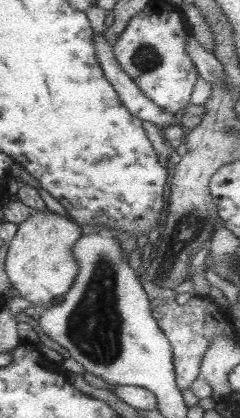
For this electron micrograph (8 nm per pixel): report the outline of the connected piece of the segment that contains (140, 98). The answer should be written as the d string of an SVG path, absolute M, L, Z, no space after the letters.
M103 34L95 35L92 39L93 48L95 48L95 60L99 63L99 68L101 68L105 80L117 93L123 107L133 117L141 121L149 121L159 129L163 126L177 124L173 113L168 113L168 111L157 107L155 103L141 94L130 77L118 65L112 53L113 47L107 45Z

